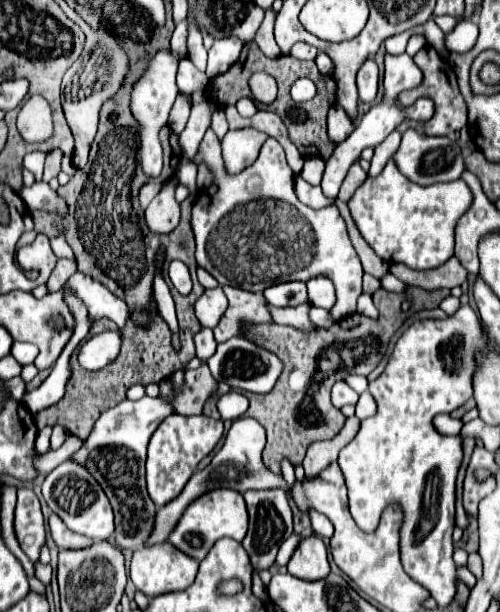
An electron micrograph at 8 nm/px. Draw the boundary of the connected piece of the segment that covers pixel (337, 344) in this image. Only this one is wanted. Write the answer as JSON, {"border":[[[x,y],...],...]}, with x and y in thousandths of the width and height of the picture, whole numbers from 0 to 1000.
{"border":[[[822,469],[822,505],[814,511],[802,508],[802,495],[818,489],[818,482],[778,479],[758,472],[746,482],[746,495],[758,508],[754,521],[730,515],[702,515],[682,525],[670,525],[658,538],[622,538],[602,541],[578,531],[502,531],[484,551],[502,554],[530,570],[542,570],[566,593],[570,603],[554,623],[554,629],[530,642],[486,642],[498,652],[498,668],[490,681],[514,685],[534,704],[534,727],[526,737],[526,757],[546,773],[562,773],[562,753],[578,750],[586,760],[602,760],[618,724],[642,717],[666,717],[690,691],[690,678],[678,668],[666,668],[662,658],[662,632],[670,623],[690,619],[694,613],[738,613],[758,590],[766,587],[782,551],[810,528],[810,521],[842,505],[878,502],[878,495],[898,482],[894,472],[878,472],[874,479],[850,479]]]}

